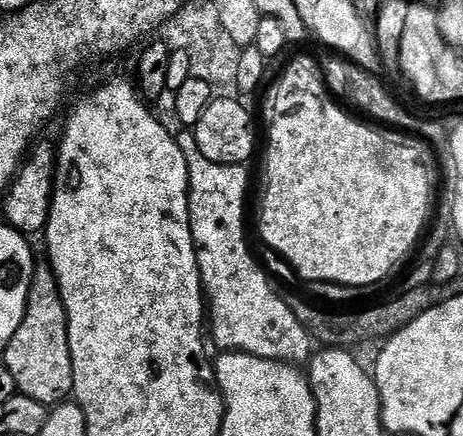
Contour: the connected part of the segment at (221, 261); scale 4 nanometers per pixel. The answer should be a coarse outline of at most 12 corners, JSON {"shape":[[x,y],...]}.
{"shape":[[206,161],[188,212],[210,339],[304,365],[314,340],[244,236],[248,167]]}

